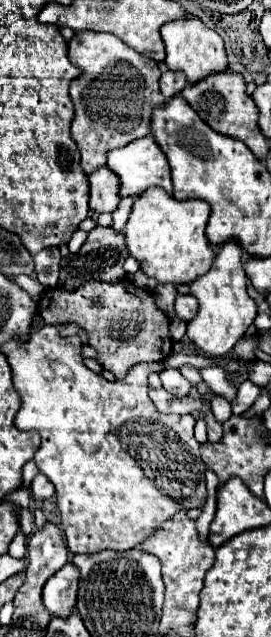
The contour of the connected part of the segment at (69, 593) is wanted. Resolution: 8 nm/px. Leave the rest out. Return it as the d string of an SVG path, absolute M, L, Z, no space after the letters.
M67 563L45 583L43 587L45 607L55 617L67 619L71 615L71 609L75 607L77 587L79 587L79 569L73 563Z

